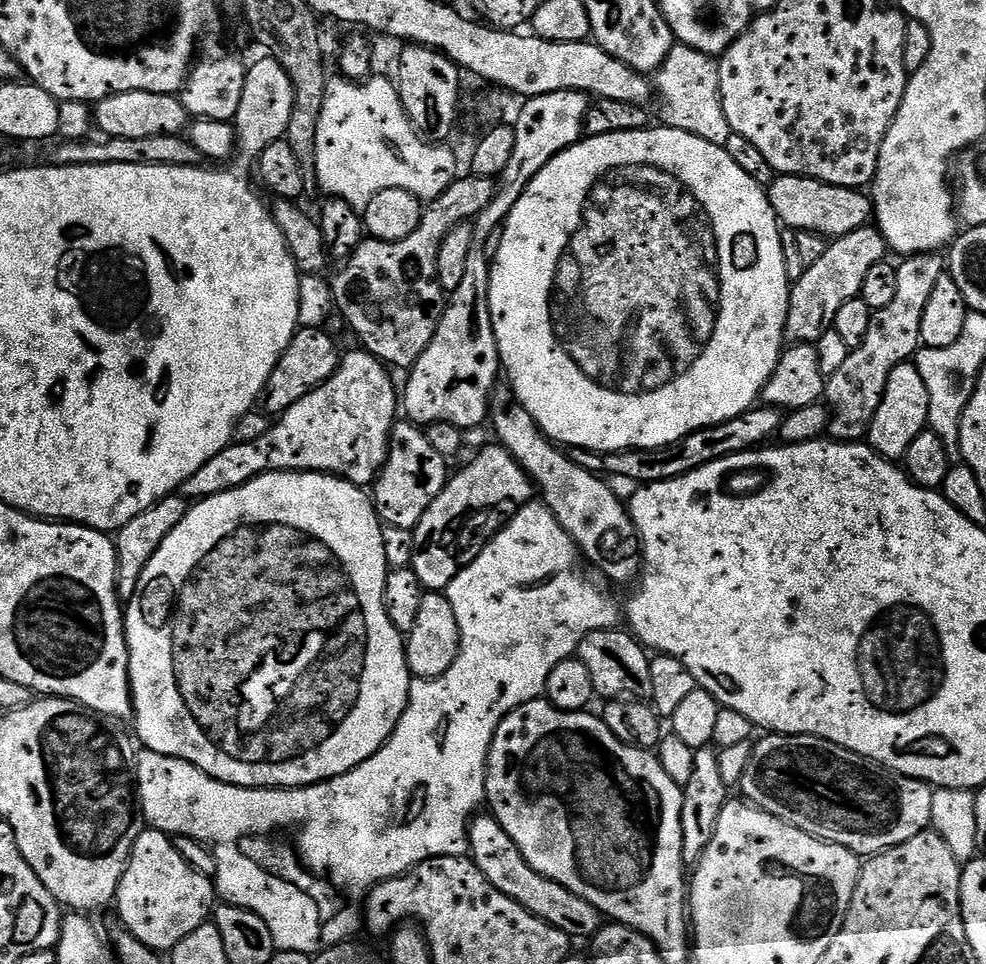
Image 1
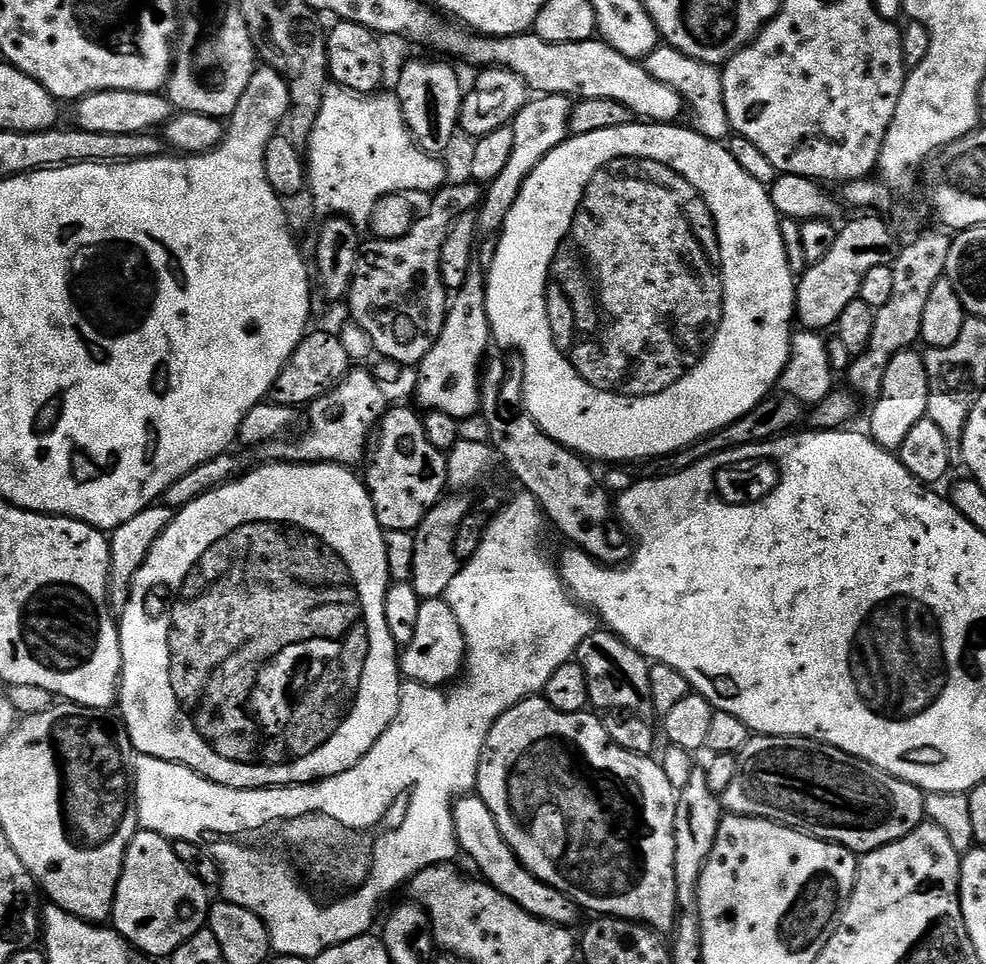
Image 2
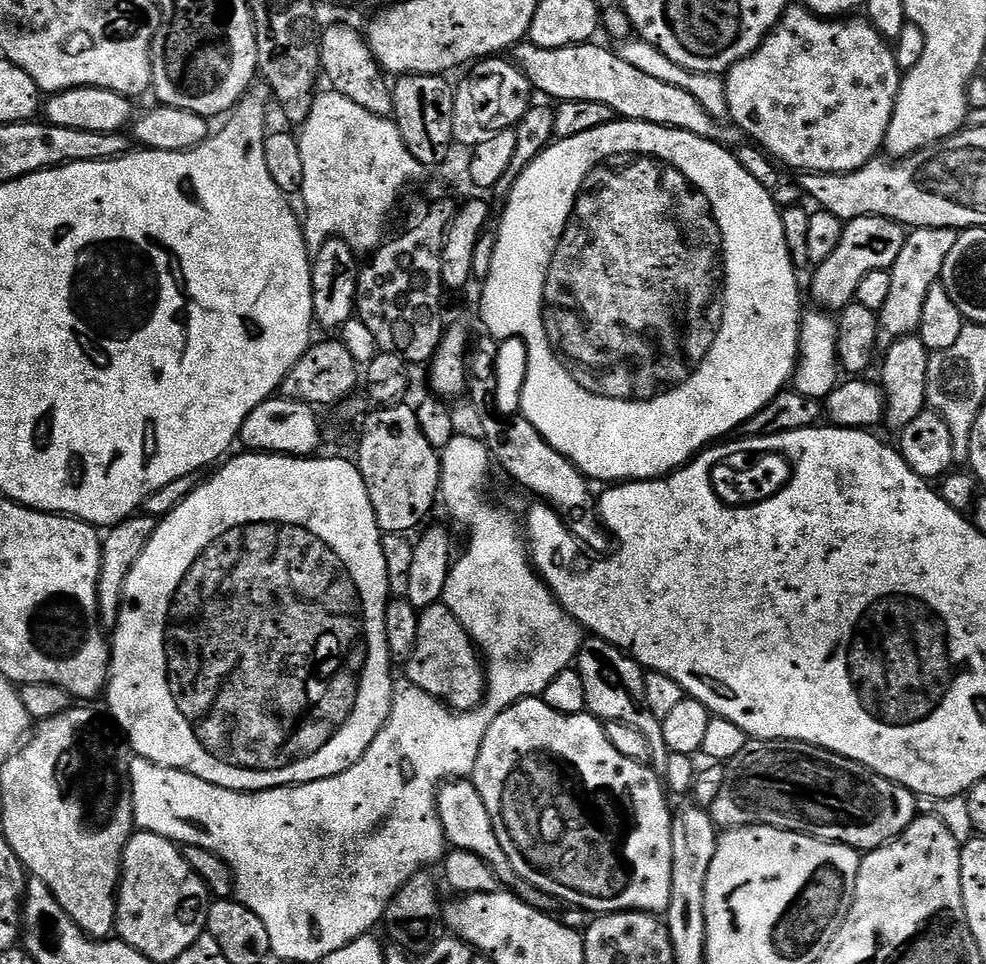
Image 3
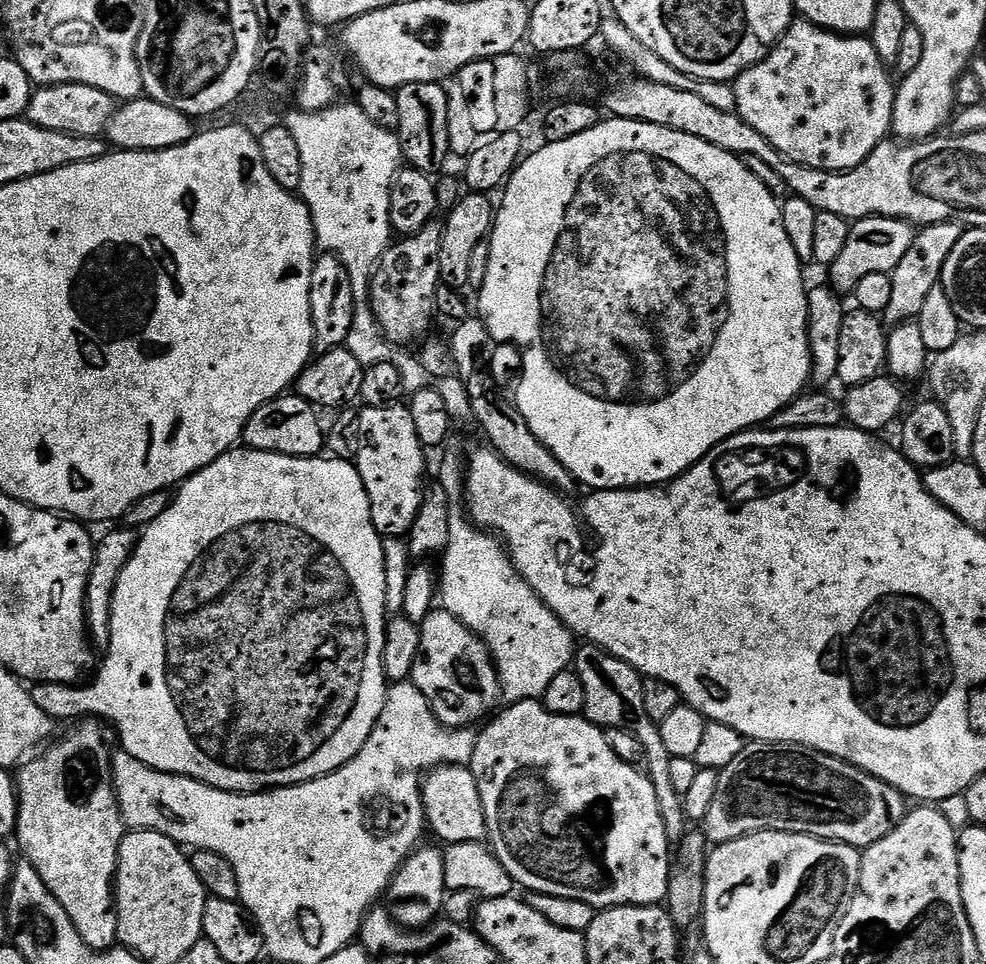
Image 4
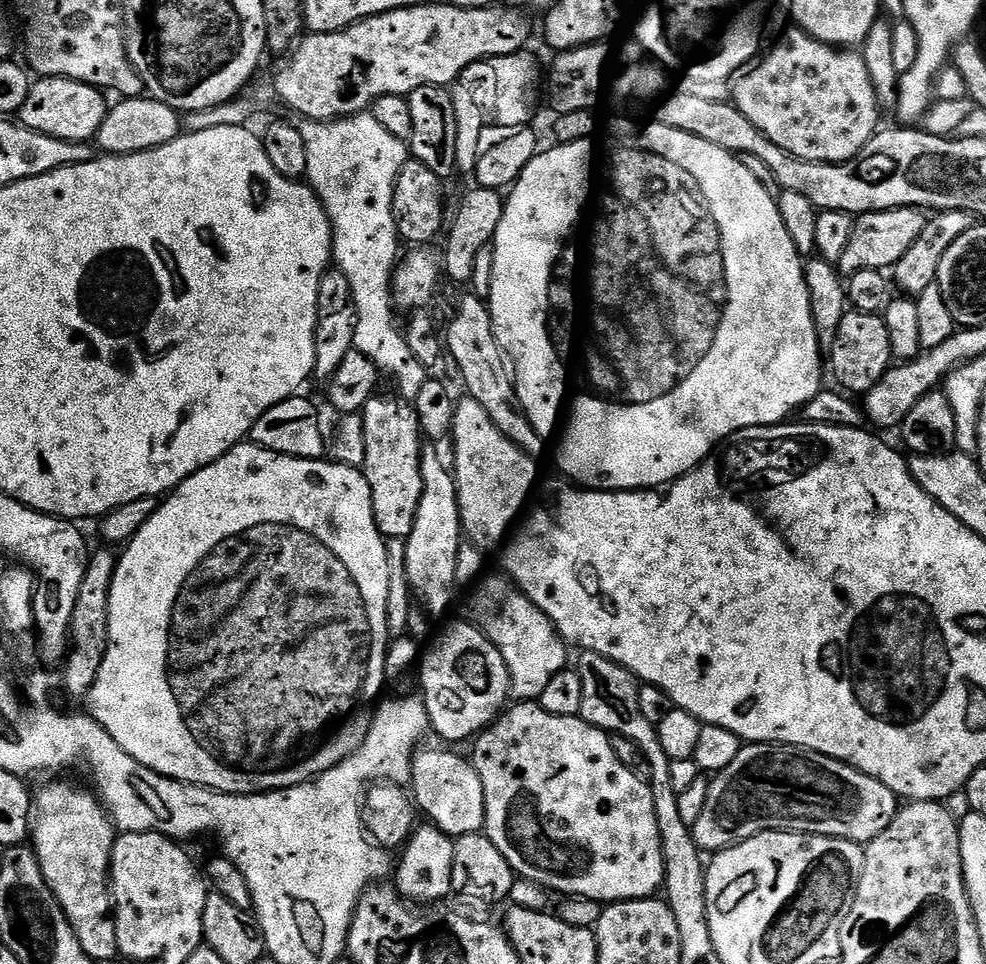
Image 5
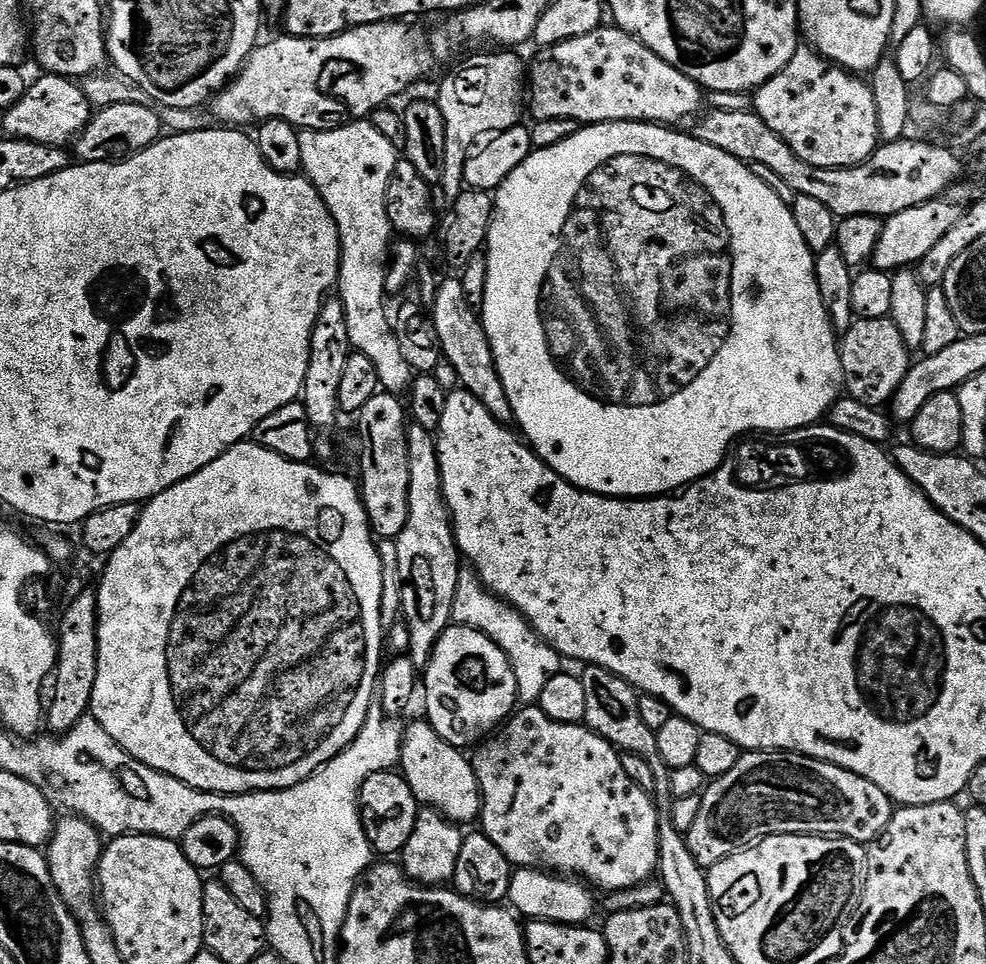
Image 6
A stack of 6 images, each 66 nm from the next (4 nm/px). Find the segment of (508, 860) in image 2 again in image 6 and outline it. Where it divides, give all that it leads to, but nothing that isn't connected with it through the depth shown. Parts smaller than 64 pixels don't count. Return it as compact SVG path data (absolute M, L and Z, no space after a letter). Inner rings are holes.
M420 718L404 728L398 768L421 805L442 813L457 826L465 826L471 820L479 821L482 801L471 759L461 749L446 742L427 719Z

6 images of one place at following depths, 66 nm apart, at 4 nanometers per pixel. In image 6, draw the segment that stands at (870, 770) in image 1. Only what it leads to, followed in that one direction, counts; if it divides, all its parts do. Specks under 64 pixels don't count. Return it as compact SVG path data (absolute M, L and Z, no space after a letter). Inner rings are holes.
M744 752L734 770L715 777L705 787L698 818L694 818L694 826L686 835L690 854L707 870L766 836L834 836L867 846L886 830L893 811L894 801L878 790L874 782L825 760L815 760L800 752Z

